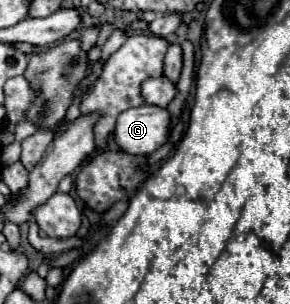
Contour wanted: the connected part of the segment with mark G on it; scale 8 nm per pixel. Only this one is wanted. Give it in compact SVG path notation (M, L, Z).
M139 105L117 117L113 139L121 151L129 155L151 155L167 143L169 113L163 107Z

